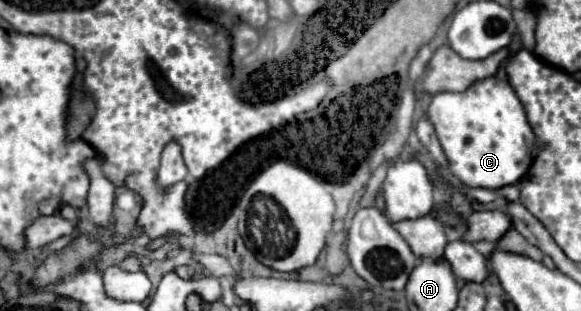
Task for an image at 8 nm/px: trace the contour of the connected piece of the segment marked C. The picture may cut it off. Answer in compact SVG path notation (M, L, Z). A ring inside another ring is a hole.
M497 76L481 80L465 92L437 92L427 112L447 156L449 172L465 186L499 190L517 184L541 150L513 86Z

